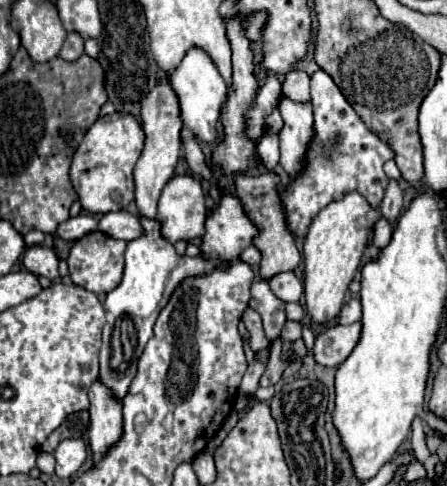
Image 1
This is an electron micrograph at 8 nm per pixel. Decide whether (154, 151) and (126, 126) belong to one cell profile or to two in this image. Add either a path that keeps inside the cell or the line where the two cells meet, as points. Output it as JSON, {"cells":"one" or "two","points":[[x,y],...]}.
{"cells":"two","points":[[134,201],[135,189],[137,188],[134,184],[134,168],[143,152],[146,139],[140,120]]}

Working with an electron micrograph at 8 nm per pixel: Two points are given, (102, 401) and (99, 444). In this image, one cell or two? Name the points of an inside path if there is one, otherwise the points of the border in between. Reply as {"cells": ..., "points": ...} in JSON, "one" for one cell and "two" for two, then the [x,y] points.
{"cells":"one","points":[[98,423]]}

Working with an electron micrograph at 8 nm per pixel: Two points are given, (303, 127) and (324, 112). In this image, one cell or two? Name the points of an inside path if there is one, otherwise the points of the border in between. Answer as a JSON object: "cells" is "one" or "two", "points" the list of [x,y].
{"cells":"two","points":[[293,178],[303,169],[305,151],[314,135],[313,104],[310,101]]}

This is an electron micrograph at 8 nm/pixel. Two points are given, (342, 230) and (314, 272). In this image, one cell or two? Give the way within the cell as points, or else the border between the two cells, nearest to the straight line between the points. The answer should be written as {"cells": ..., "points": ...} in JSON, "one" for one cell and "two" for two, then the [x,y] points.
{"cells":"one","points":[[325,251]]}

